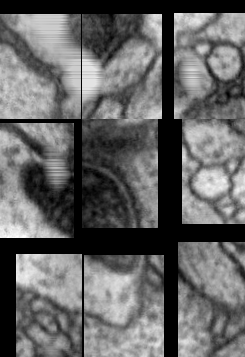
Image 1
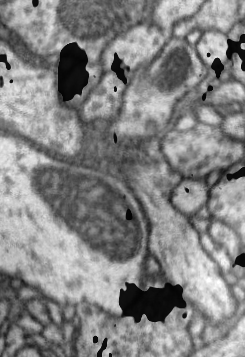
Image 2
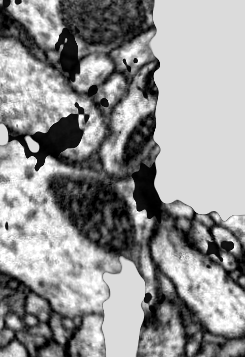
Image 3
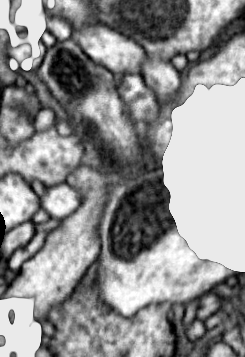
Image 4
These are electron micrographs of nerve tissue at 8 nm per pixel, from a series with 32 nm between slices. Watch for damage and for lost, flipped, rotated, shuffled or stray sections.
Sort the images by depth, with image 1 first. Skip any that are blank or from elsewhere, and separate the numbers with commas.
1, 2, 4, 3

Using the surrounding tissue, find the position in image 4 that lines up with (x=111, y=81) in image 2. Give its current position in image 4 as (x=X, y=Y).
(x=133, y=84)

